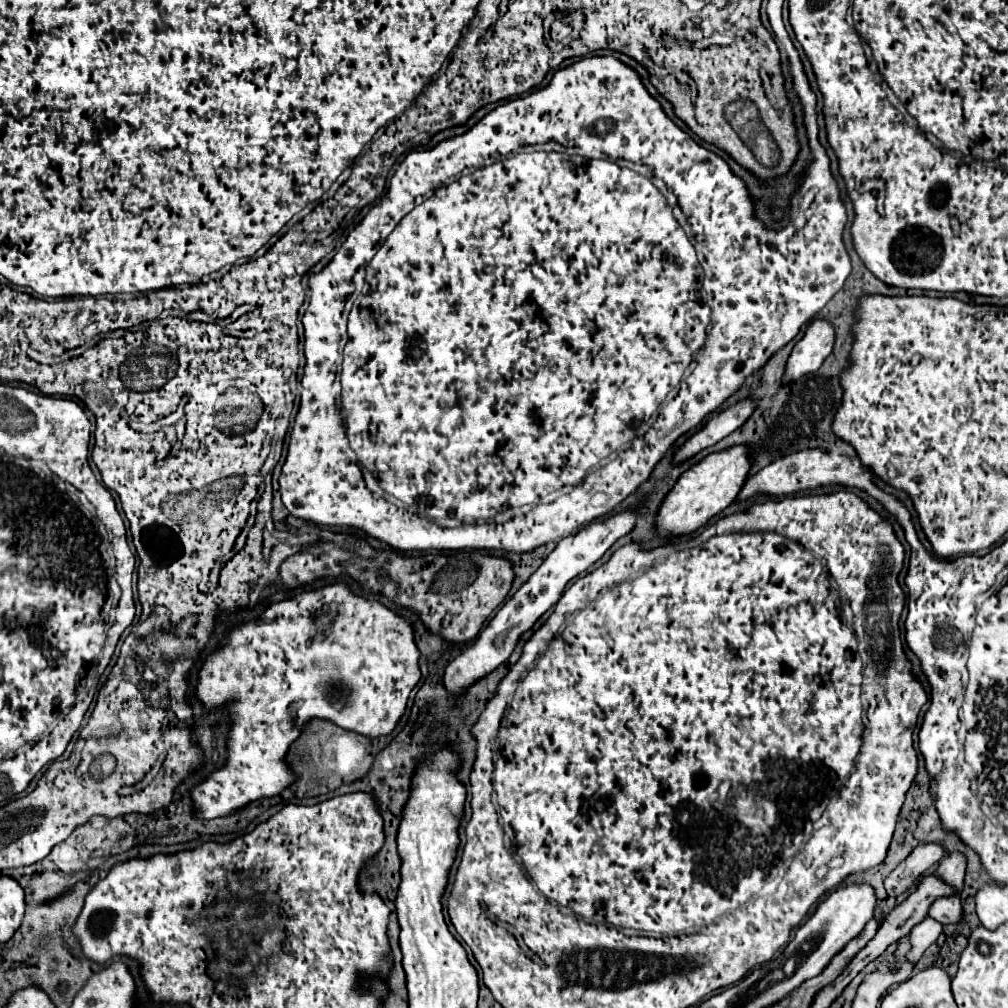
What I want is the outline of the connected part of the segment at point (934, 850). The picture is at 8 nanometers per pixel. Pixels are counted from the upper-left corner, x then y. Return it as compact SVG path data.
M921 844L917 846L887 878L885 890L889 896L903 894L913 882L917 882L933 864L943 858L943 848L939 844Z

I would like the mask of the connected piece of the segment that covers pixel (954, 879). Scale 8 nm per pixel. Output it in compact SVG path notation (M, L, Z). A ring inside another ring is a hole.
M957 852L943 858L935 872L935 878L943 880L945 884L951 884L957 892L961 892L963 888L963 876L965 876L965 856Z

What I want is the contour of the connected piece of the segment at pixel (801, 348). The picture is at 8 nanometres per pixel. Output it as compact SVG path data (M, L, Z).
M813 320L805 330L805 336L795 344L787 360L781 386L787 386L789 382L795 382L801 376L807 376L809 372L817 372L823 360L831 354L833 340L835 340L835 332L831 324L823 320Z

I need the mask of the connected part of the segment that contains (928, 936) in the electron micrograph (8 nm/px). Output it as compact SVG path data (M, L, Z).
M927 916L923 922L919 922L913 930L911 930L911 944L913 944L913 950L909 954L911 962L915 964L921 954L939 938L943 930L943 924L939 924L937 920L931 920L931 916Z

